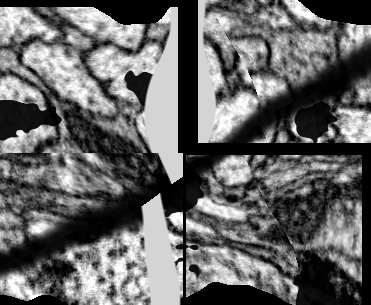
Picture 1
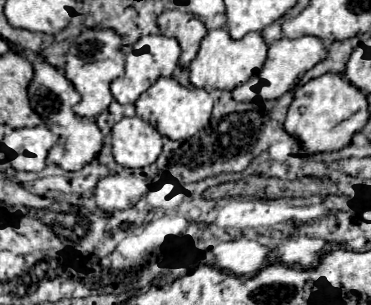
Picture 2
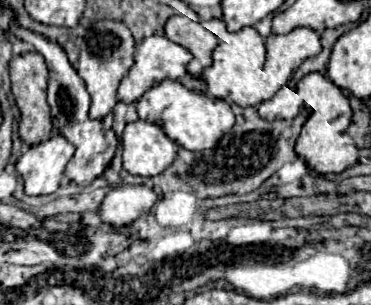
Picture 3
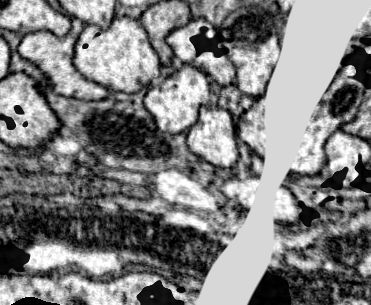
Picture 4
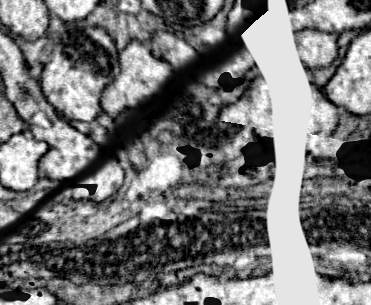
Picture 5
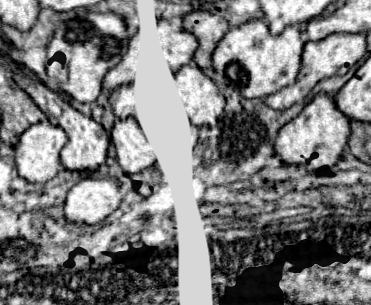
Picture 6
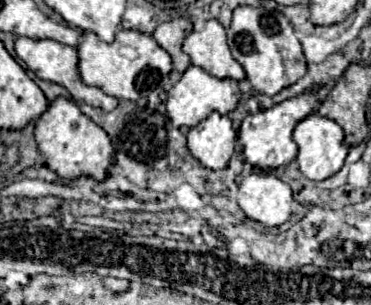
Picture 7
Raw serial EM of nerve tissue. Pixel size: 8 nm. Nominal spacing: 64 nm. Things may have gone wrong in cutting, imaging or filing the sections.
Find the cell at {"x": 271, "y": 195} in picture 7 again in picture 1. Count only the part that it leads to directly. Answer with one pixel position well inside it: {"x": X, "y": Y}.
{"x": 235, "y": 171}

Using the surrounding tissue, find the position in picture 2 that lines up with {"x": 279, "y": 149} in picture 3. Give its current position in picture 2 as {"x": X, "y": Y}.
{"x": 262, "y": 130}

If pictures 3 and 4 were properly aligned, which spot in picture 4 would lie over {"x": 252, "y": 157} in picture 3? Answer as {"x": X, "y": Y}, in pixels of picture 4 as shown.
{"x": 110, "y": 134}

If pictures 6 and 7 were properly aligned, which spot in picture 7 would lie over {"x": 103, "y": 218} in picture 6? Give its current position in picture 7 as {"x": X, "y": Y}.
{"x": 249, "y": 216}

